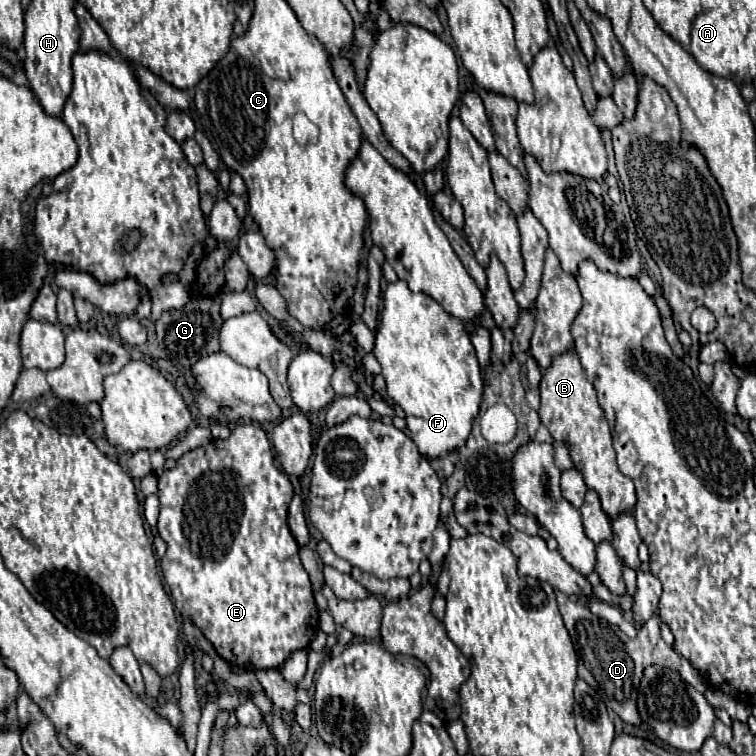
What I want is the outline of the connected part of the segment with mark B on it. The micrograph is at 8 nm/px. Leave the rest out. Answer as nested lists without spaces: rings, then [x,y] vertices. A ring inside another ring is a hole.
[[[573,351],[555,357],[553,365],[543,371],[541,379],[541,423],[551,431],[555,441],[561,441],[569,447],[573,467],[581,471],[585,485],[597,491],[601,499],[601,507],[609,521],[615,521],[621,513],[631,513],[635,507],[635,487],[629,477],[625,477],[615,459],[613,435],[609,423],[603,415],[603,409],[597,403],[597,393],[589,383],[577,355]]]

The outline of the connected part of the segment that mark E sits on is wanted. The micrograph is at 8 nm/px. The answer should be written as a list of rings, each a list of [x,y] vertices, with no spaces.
[[[239,423],[231,431],[229,439],[225,439],[225,441],[215,439],[205,447],[187,451],[185,455],[181,455],[177,459],[175,469],[165,469],[161,473],[157,495],[161,499],[161,513],[159,513],[157,529],[159,529],[159,535],[163,537],[163,541],[167,543],[167,553],[161,559],[161,569],[163,569],[165,581],[175,599],[175,607],[181,611],[183,617],[189,617],[193,621],[193,625],[201,629],[201,633],[213,643],[215,651],[231,665],[237,665],[237,667],[249,669],[249,671],[257,671],[257,669],[279,669],[293,651],[305,649],[311,643],[311,639],[315,637],[315,633],[319,631],[319,609],[313,599],[309,577],[299,561],[299,543],[295,541],[295,537],[291,535],[289,525],[287,525],[287,507],[293,497],[293,485],[291,485],[289,477],[281,469],[275,467],[275,457],[273,457],[271,443],[269,443],[265,431],[257,423]]]

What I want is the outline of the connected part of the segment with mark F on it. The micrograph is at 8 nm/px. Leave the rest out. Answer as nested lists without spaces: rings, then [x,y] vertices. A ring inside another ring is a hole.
[[[405,281],[389,283],[373,355],[381,365],[387,395],[405,411],[411,439],[431,461],[461,449],[483,401],[483,377],[465,323],[425,293],[413,293]]]

